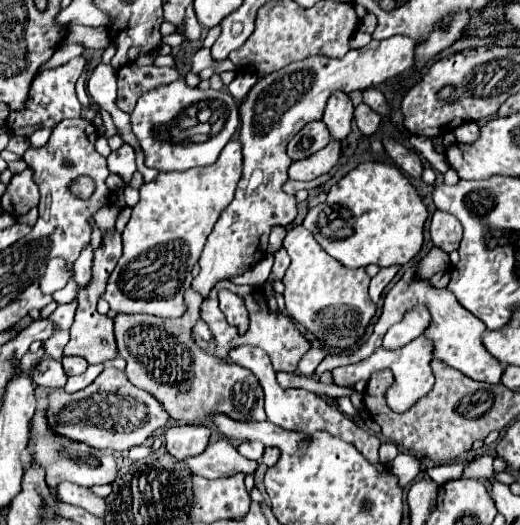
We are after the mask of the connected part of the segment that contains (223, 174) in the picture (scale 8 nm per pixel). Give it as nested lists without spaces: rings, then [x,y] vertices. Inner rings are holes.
[[[232,139],[214,165],[158,173],[154,181],[140,187],[140,201],[122,233],[124,253],[102,293],[110,309],[156,317],[184,315],[184,291],[192,283],[192,269],[220,213],[232,201],[240,175],[242,143],[240,139]]]

